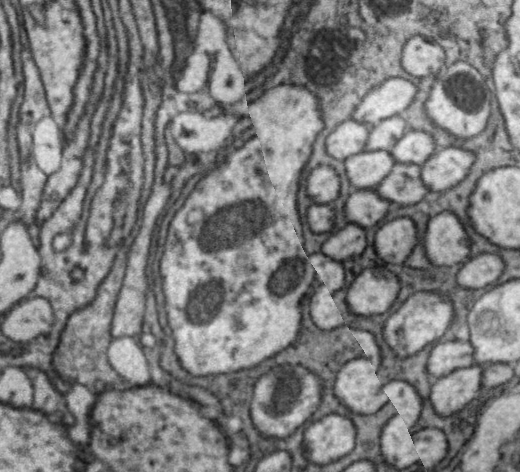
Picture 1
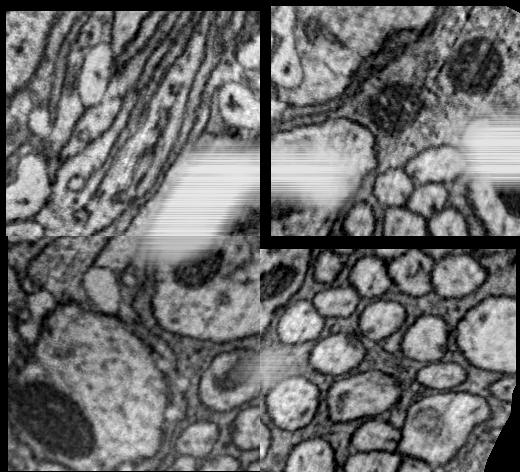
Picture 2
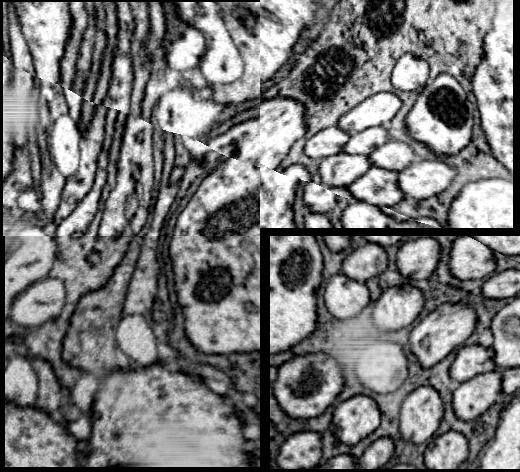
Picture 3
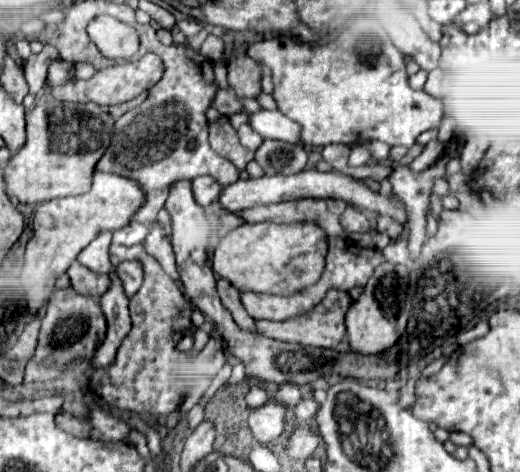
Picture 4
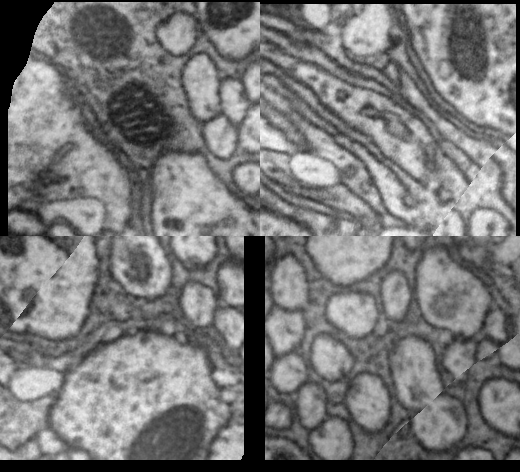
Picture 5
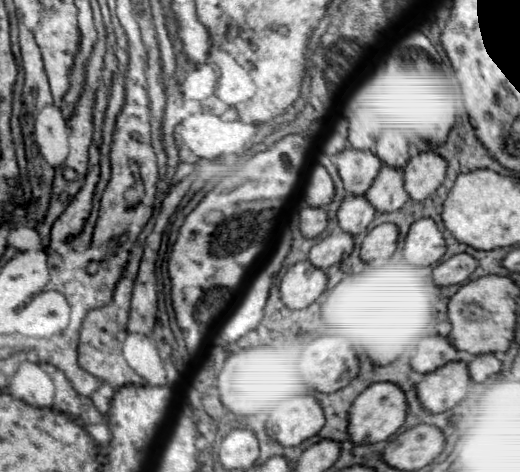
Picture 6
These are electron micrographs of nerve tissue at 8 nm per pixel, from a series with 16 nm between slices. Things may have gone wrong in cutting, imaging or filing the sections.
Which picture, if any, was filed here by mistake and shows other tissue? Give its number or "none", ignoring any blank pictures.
4

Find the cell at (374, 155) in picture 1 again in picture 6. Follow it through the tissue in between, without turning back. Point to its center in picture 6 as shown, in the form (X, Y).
(355, 171)

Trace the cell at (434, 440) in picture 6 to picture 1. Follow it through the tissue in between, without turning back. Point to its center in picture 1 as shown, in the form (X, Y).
(424, 450)

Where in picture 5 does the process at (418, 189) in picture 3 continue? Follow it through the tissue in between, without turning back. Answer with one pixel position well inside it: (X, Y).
(290, 290)

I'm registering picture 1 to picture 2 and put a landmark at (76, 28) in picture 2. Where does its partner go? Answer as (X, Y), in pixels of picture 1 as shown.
(15, 111)

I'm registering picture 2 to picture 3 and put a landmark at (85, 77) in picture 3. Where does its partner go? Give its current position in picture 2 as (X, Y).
(160, 38)

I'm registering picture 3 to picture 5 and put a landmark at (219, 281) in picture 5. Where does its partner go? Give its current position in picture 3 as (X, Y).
(330, 461)

